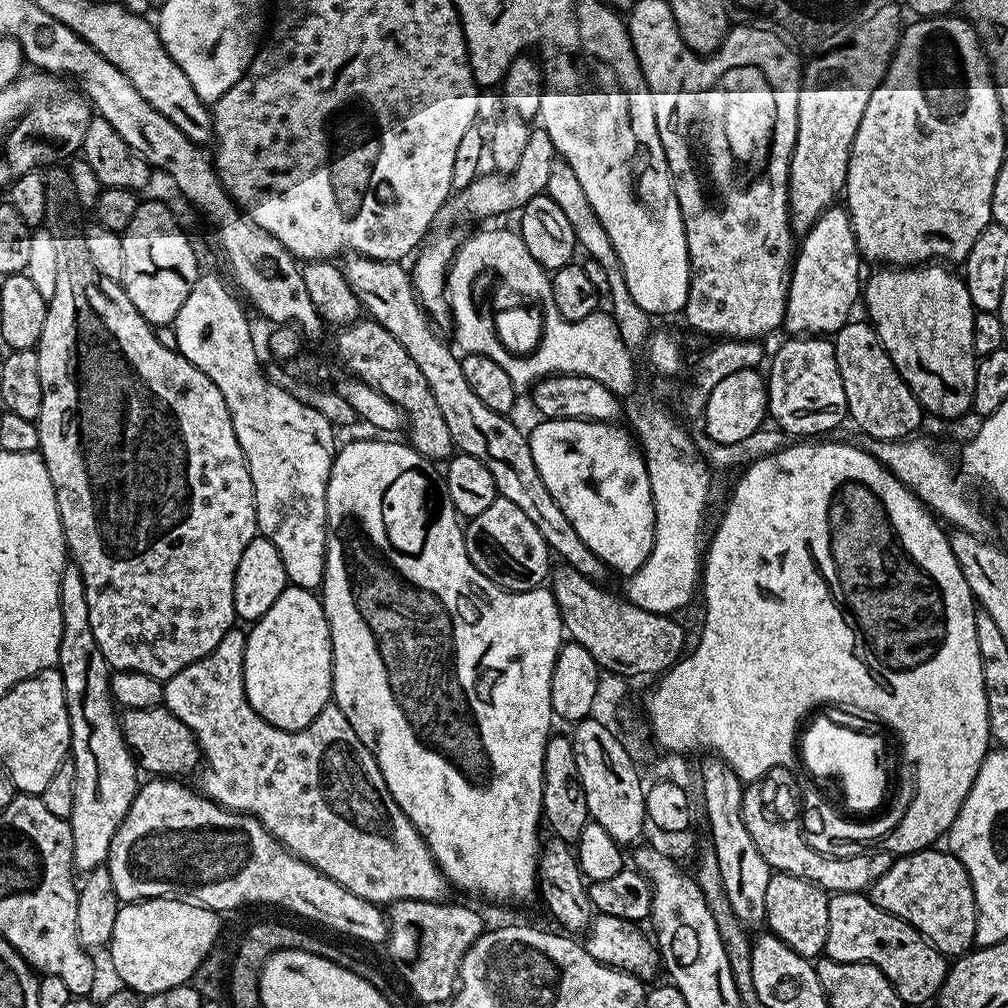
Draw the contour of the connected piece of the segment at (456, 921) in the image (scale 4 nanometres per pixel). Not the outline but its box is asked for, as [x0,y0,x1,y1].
[386,900,486,1005]

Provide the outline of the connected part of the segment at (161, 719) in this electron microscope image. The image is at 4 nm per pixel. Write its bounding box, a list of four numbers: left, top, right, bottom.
[122,706,202,778]

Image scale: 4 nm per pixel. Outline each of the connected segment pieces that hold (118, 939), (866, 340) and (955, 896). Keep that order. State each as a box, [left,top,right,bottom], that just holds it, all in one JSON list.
[[110,896,221,997],[834,322,921,440],[870,846,976,958]]

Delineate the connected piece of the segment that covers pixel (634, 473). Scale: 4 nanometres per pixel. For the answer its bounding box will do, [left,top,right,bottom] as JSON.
[528,418,654,574]

